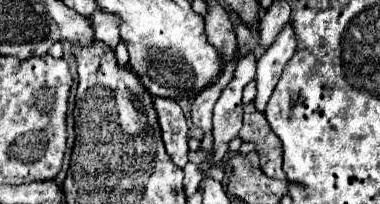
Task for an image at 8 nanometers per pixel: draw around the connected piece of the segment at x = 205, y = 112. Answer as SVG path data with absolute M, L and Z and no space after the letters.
M235 59L231 63L227 63L227 67L225 67L223 75L219 77L219 81L215 85L211 85L209 89L203 89L203 93L199 93L199 97L195 97L195 101L193 101L191 121L205 131L205 137L201 141L201 151L203 153L211 153L213 151L213 143L211 143L211 113L213 113L215 101L219 99L223 87L233 77L233 65L235 65Z

